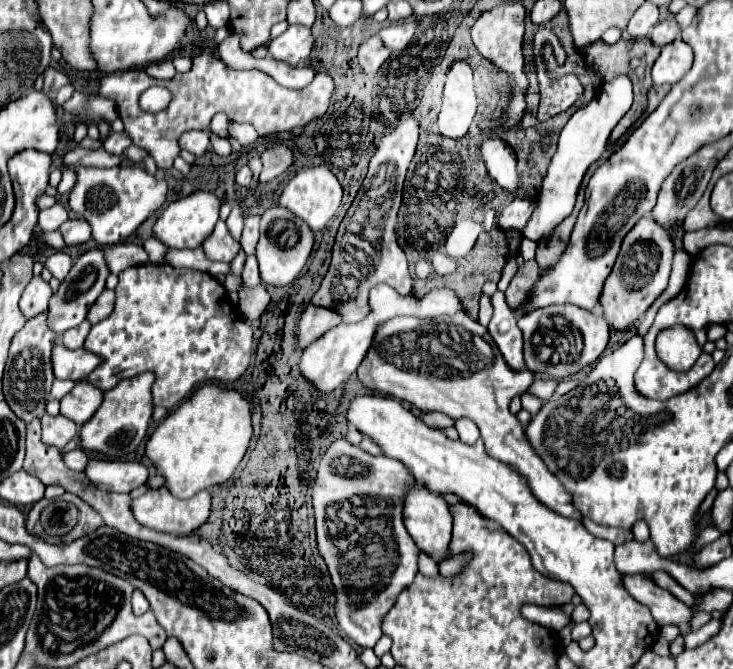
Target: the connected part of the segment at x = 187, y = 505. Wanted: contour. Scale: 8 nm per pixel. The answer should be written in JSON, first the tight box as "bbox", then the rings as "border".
{"bbox":[131,488,211,536],"border":[[[157,488],[157,490],[147,490],[143,496],[135,498],[131,502],[131,514],[133,518],[151,528],[151,530],[159,530],[159,532],[167,532],[167,534],[177,534],[177,536],[185,536],[191,534],[193,530],[197,530],[211,512],[211,492],[197,492],[197,496],[189,498],[189,500],[177,500],[173,494],[169,494],[169,490]]]}

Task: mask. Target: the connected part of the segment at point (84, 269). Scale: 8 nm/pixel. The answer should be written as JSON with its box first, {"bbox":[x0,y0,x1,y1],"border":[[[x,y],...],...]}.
{"bbox":[47,250,109,334],"border":[[[89,250],[89,252],[85,252],[75,262],[75,266],[69,272],[69,276],[61,282],[59,290],[51,296],[49,310],[47,310],[47,326],[55,334],[63,334],[65,330],[79,326],[85,320],[85,316],[87,316],[89,308],[93,306],[93,302],[97,300],[97,296],[103,292],[107,276],[109,276],[109,268],[107,268],[107,264],[103,260],[103,250]]]}

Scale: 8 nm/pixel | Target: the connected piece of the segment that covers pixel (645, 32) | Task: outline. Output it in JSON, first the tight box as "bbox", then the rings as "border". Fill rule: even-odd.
{"bbox":[627,2,659,40],"border":[[[645,2],[629,20],[627,26],[627,34],[631,40],[641,40],[645,36],[649,36],[649,32],[653,30],[653,26],[659,22],[659,8],[653,8],[653,4]]]}

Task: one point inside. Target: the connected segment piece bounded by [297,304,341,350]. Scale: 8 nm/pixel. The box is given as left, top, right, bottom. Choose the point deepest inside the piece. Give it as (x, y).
(314, 322)

